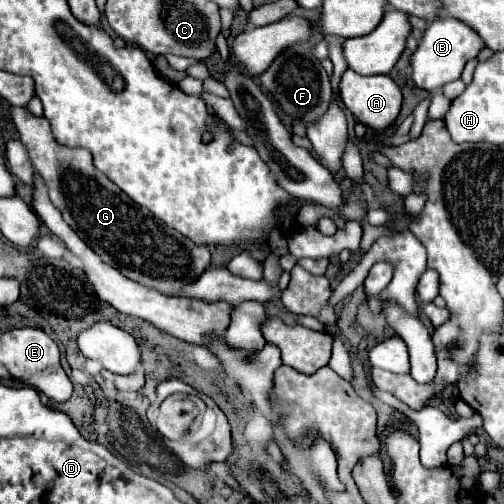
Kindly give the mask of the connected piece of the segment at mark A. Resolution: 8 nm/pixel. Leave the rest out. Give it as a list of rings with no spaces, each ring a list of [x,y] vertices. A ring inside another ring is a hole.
[[[346,70],[342,74],[340,98],[342,98],[344,106],[352,112],[352,116],[360,124],[372,128],[374,132],[382,132],[388,126],[392,126],[394,120],[398,118],[400,106],[402,106],[400,88],[396,86],[396,82],[390,76],[384,76],[384,74],[380,74],[380,76],[360,76],[360,74],[354,74],[354,70]]]

